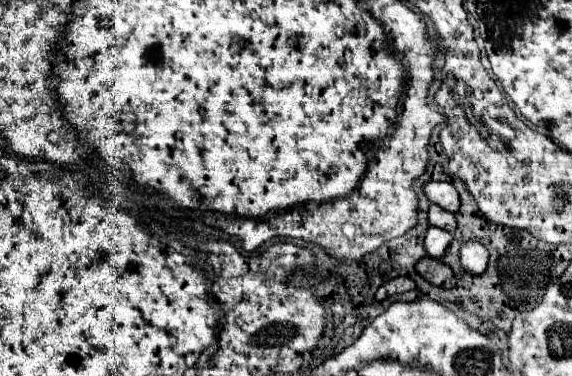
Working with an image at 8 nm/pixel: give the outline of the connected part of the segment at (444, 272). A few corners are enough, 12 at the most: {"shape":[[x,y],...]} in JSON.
{"shape":[[424,257],[416,271],[430,283],[452,289],[456,277],[440,259]]}

